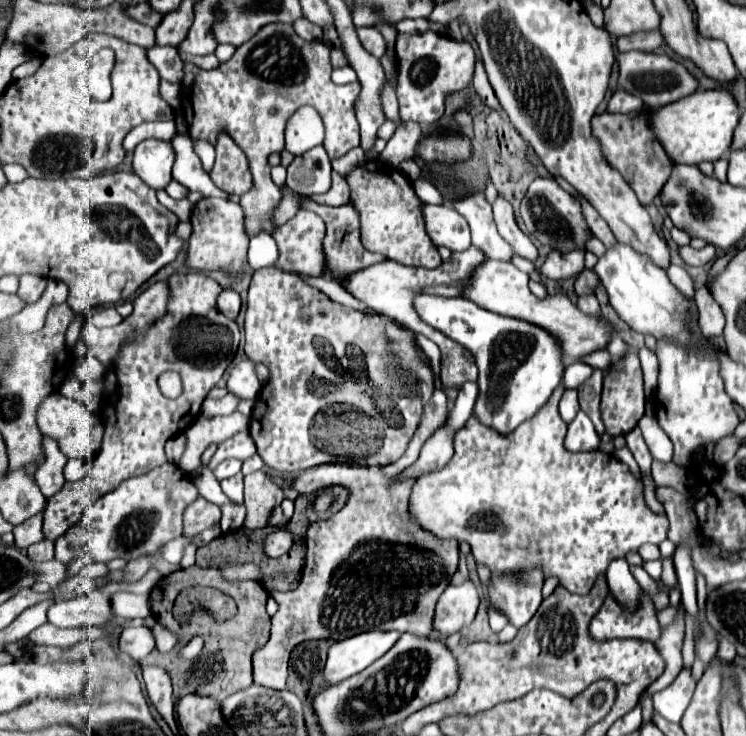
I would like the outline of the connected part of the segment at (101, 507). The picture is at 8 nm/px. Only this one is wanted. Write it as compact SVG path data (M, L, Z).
M170 462L152 468L142 476L128 478L86 508L80 522L54 542L56 558L66 566L74 560L80 560L82 566L86 566L92 562L110 562L114 558L136 560L148 556L166 542L182 536L184 510L196 498L200 498L200 494L190 474Z

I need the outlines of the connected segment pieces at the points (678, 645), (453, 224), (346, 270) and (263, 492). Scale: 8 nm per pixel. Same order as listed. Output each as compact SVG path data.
M678 610L676 620L670 626L660 628L660 636L654 644L656 644L658 652L662 654L662 658L666 660L666 670L658 680L648 686L648 690L646 690L648 694L656 694L660 688L666 688L682 670L683 658L680 650L684 644L684 628L686 628L686 624L684 624L684 612L682 610Z
M422 204L422 216L426 222L426 232L436 248L446 246L452 252L470 248L470 228L466 220L454 212L454 208Z
M306 202L304 208L316 212L324 222L326 222L326 236L324 236L324 256L326 256L326 276L330 280L334 280L336 284L346 284L346 280L354 274L354 272L360 272L364 266L372 266L376 262L384 262L386 258L382 254L372 254L368 250L362 248L360 240L358 240L358 214L354 212L354 208L350 204L346 206L340 206L340 208L326 208L326 206L316 206L314 202Z
M254 472L244 476L244 504L248 508L246 528L266 526L266 518L274 506L284 499L284 488L278 486L266 472Z

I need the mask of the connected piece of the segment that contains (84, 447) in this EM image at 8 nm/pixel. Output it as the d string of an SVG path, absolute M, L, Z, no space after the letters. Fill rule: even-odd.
M52 392L50 396L46 396L46 400L42 400L36 412L36 420L38 420L38 428L42 434L54 436L58 440L60 450L66 458L90 460L100 448L102 432L104 432L100 416L92 414L90 410L84 410L82 404L74 404L70 398L62 396L60 392Z

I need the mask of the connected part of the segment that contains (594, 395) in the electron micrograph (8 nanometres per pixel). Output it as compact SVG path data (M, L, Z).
M594 370L594 374L584 382L584 386L578 388L580 392L580 402L584 400L584 410L588 412L590 420L594 422L596 426L596 432L602 436L606 434L606 428L604 428L604 422L602 422L602 416L600 416L600 392L602 392L602 380L604 380L604 374L602 370Z

